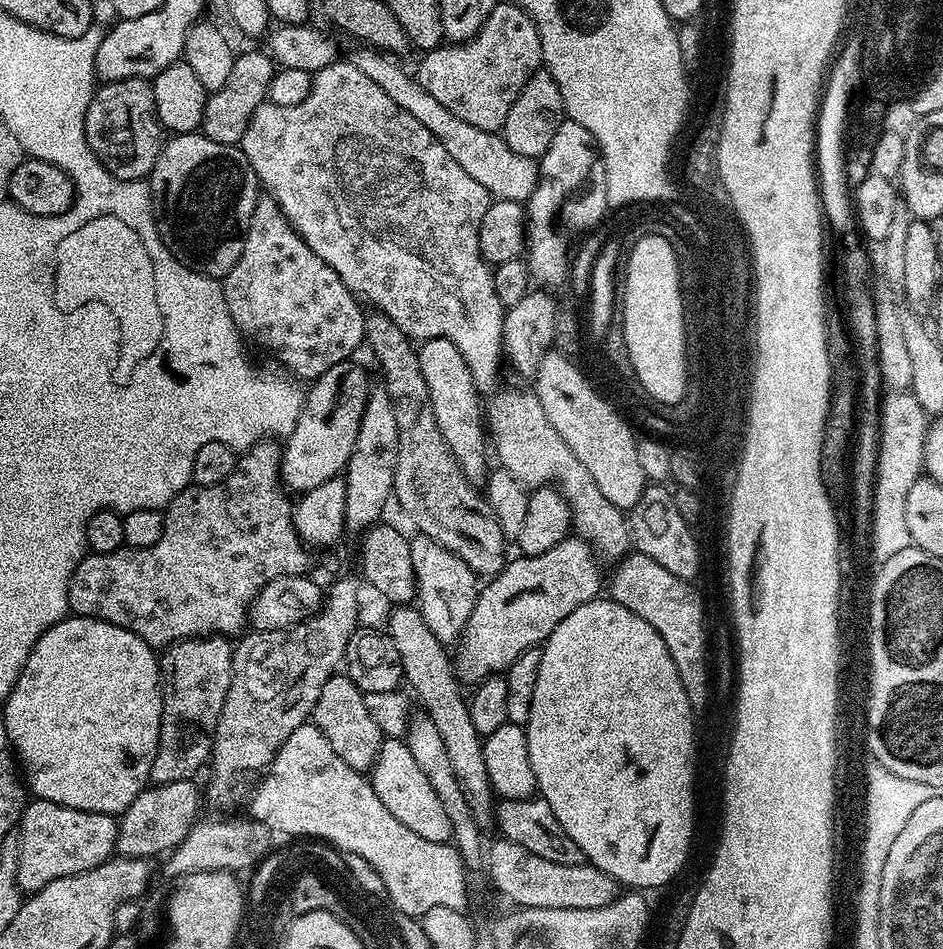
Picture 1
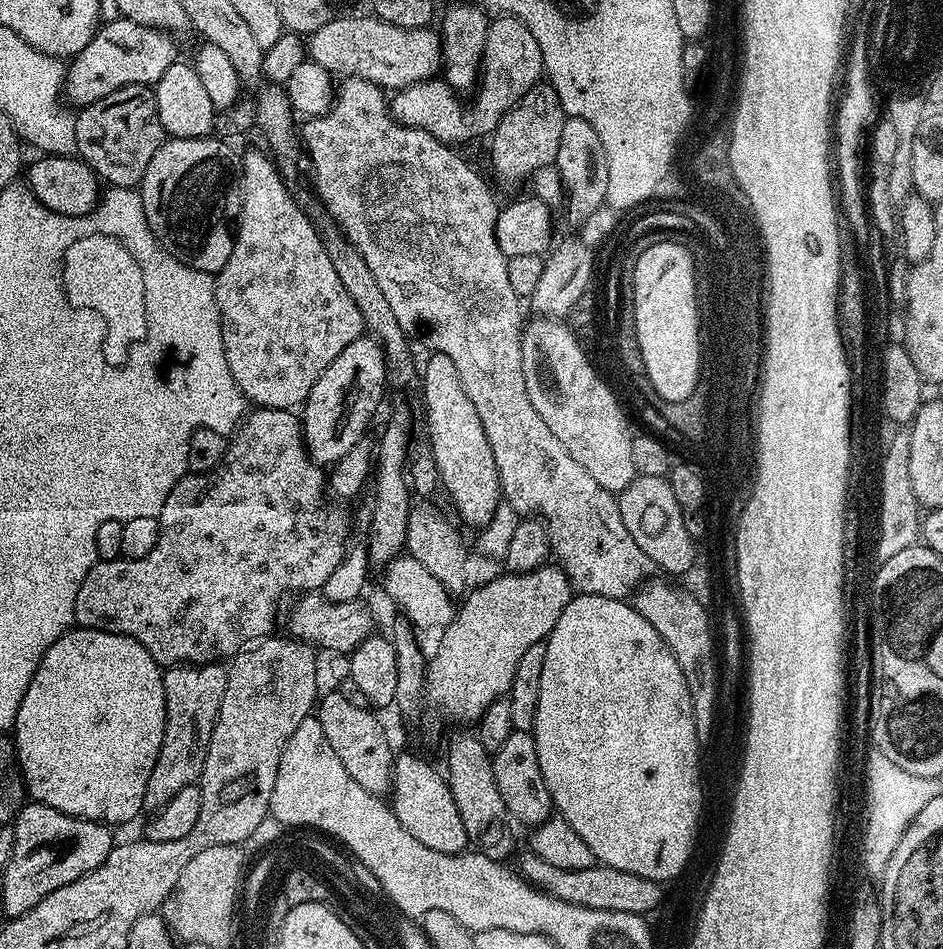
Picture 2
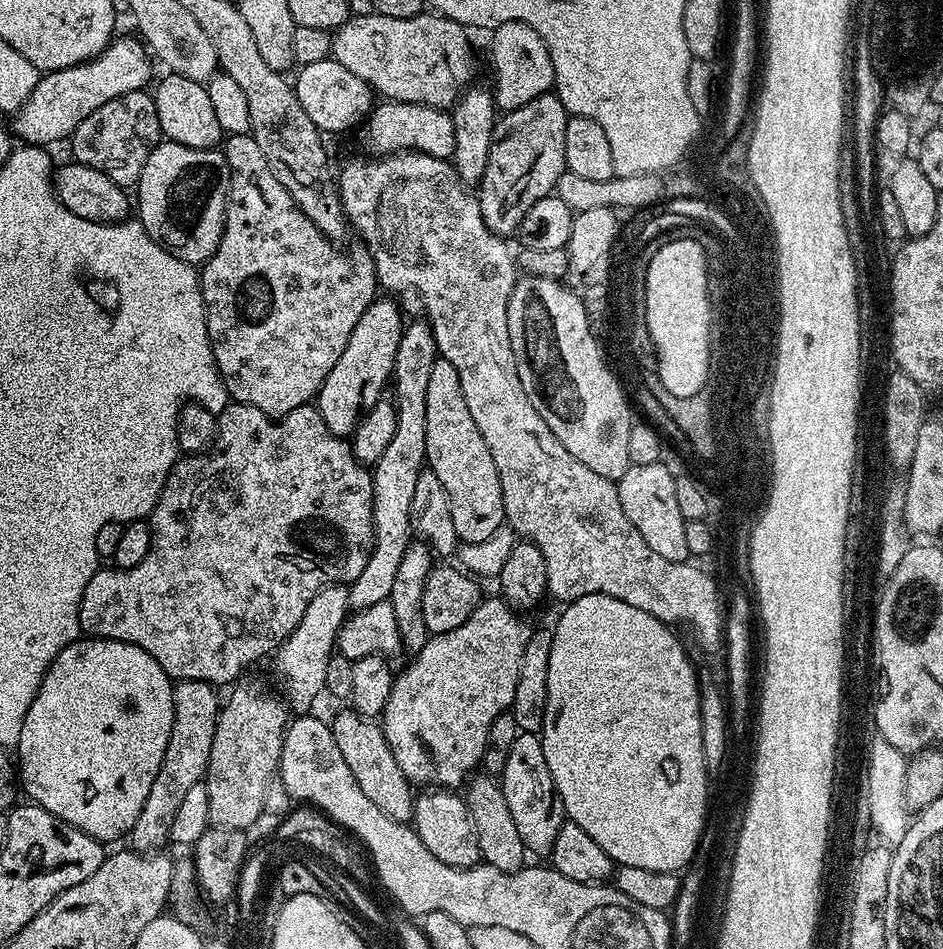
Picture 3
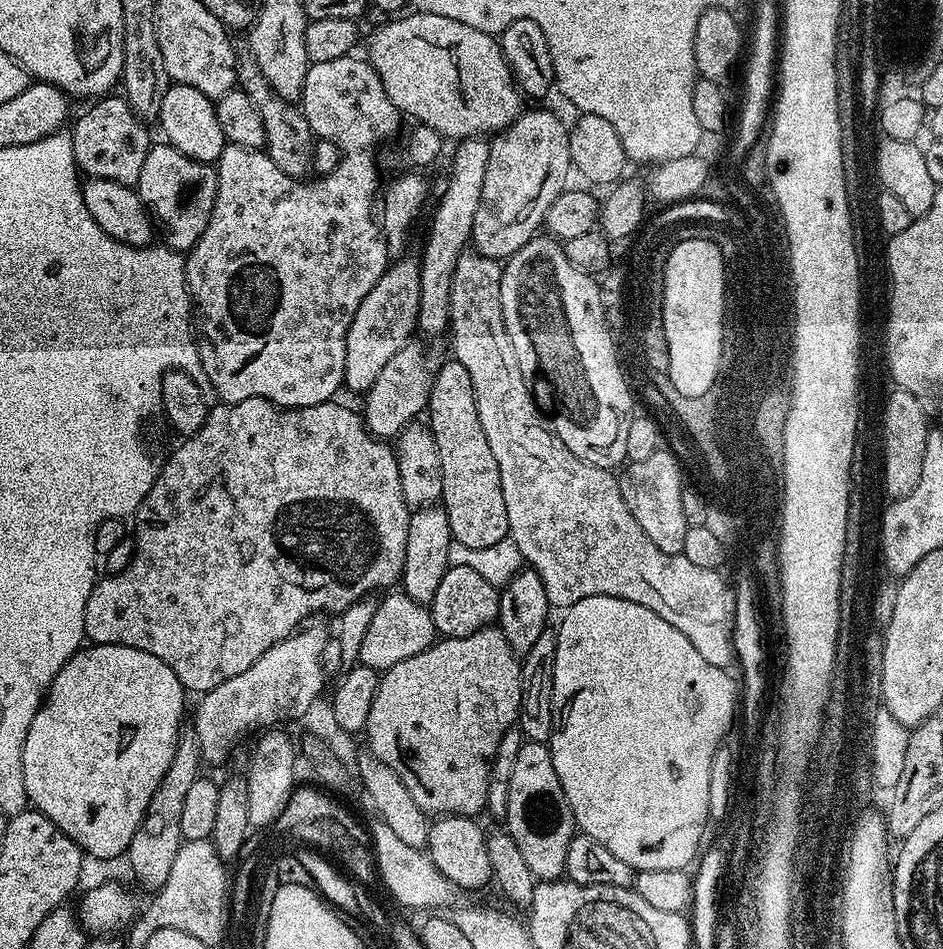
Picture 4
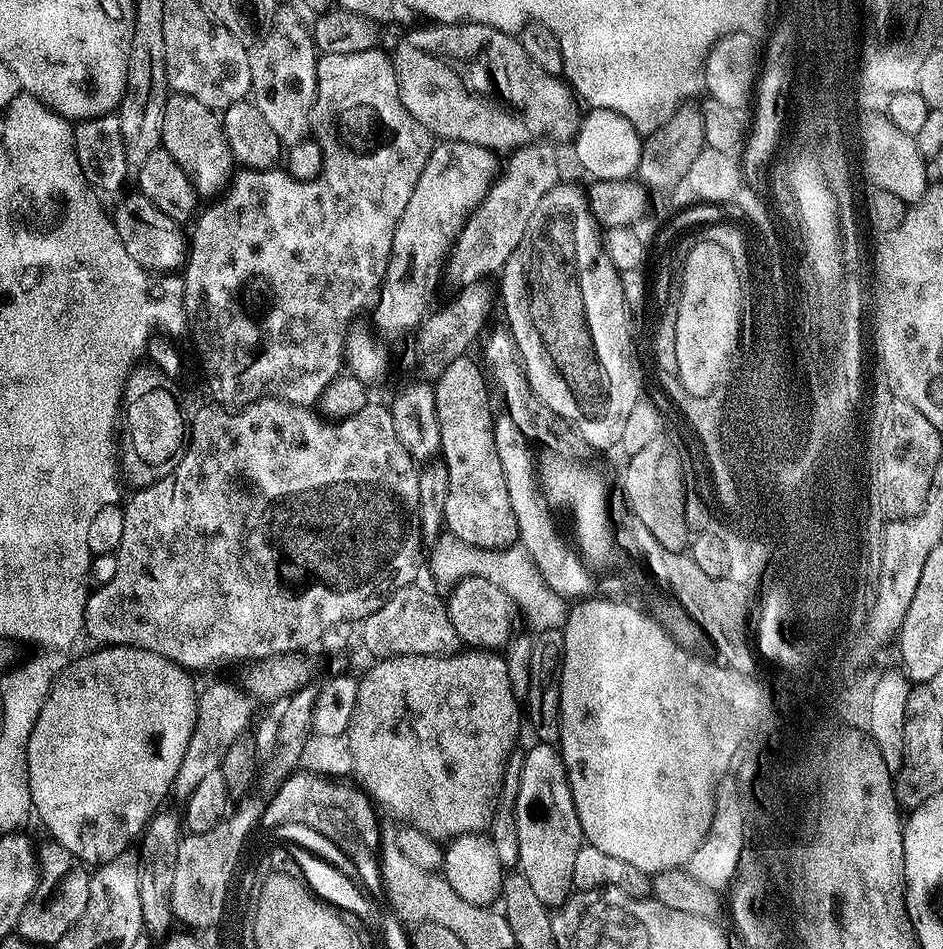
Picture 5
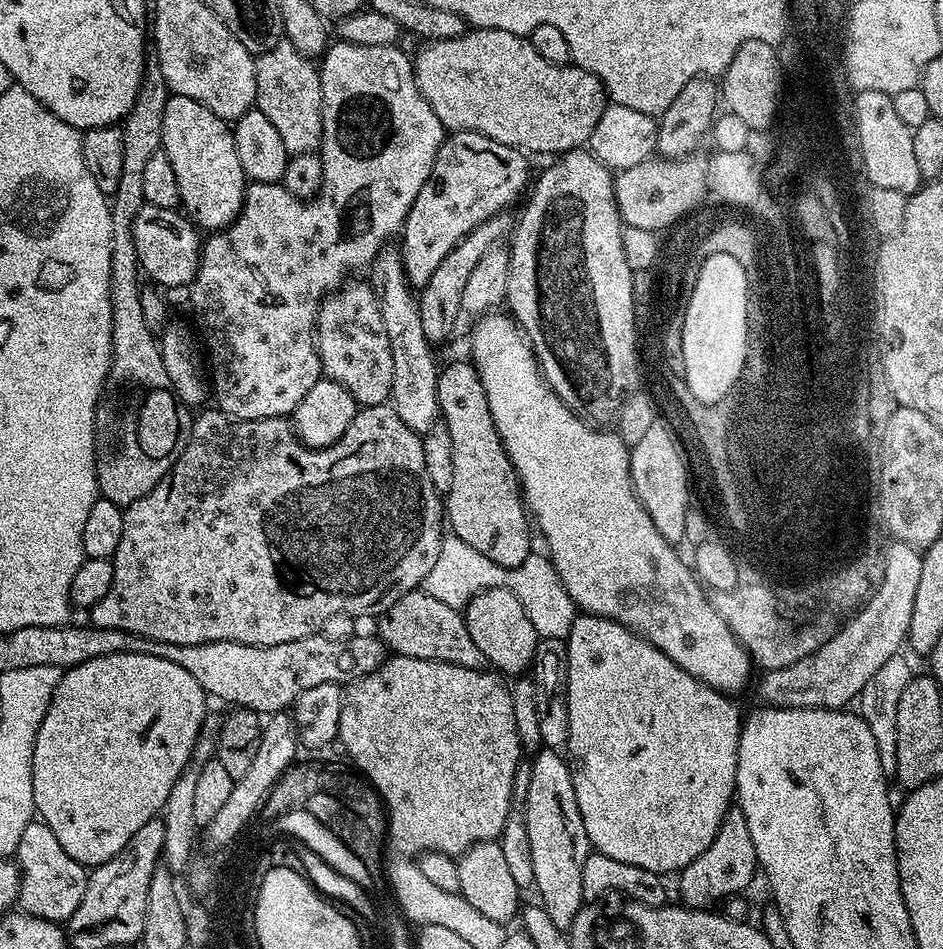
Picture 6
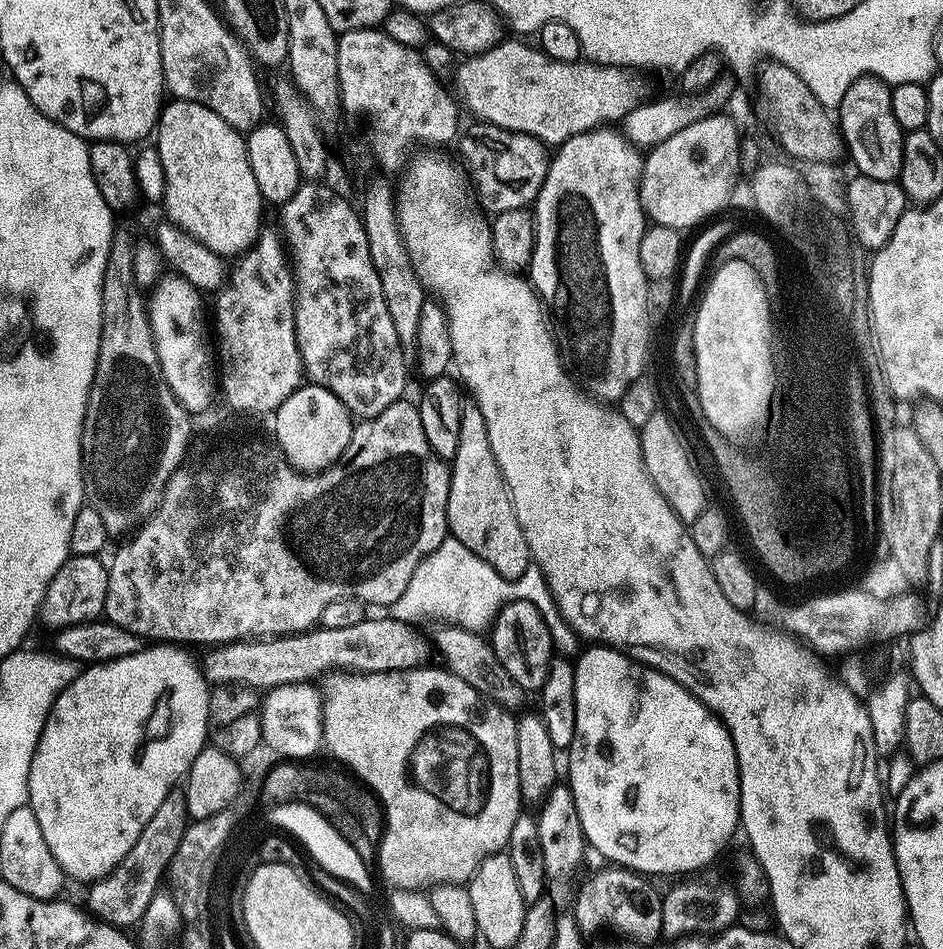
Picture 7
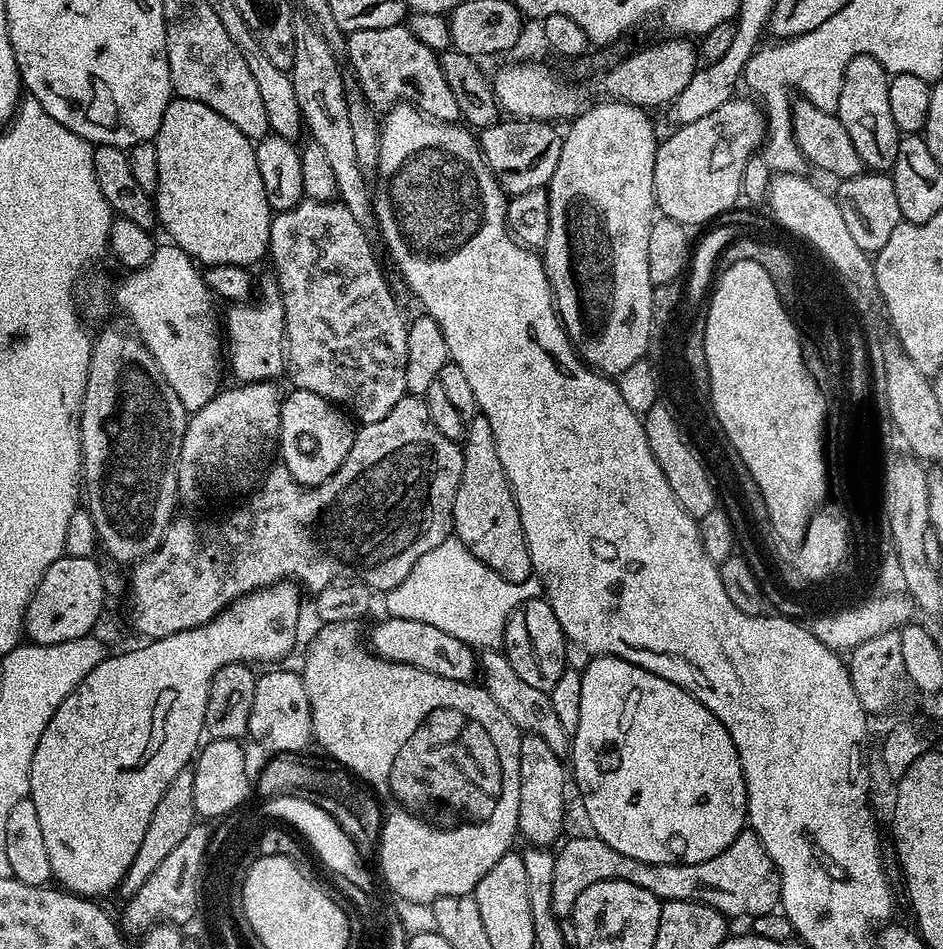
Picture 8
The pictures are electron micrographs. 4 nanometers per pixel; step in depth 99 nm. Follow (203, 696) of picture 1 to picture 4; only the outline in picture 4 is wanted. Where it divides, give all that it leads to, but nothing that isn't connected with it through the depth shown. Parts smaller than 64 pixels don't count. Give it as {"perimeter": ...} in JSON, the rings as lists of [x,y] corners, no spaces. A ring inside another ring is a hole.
{"perimeter":[[[192,734],[181,735],[180,741],[176,743],[174,762],[170,762],[170,770],[166,770],[158,790],[154,790],[148,813],[142,818],[126,853],[126,861],[128,860],[129,866],[132,867],[137,882],[144,888],[158,890],[169,877],[174,858],[177,857],[184,840],[180,829],[182,806],[186,803],[186,794],[190,786],[194,786],[194,782],[201,779],[200,768],[202,769],[202,761],[196,738]]]}

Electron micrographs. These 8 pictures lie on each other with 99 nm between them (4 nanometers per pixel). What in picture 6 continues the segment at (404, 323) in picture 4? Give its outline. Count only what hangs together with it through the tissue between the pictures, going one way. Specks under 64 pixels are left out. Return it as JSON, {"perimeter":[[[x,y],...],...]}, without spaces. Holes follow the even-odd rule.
{"perimeter":[[[452,132],[445,139],[434,158],[434,166],[430,170],[430,178],[422,190],[418,190],[418,198],[414,198],[414,206],[408,211],[404,220],[402,235],[399,237],[398,251],[408,281],[413,289],[420,290],[426,282],[430,282],[430,274],[438,270],[442,258],[450,254],[464,237],[469,236],[476,227],[490,218],[501,215],[520,195],[525,195],[528,184],[528,160],[521,149],[506,146],[494,138],[486,138],[486,134],[477,132]]]}

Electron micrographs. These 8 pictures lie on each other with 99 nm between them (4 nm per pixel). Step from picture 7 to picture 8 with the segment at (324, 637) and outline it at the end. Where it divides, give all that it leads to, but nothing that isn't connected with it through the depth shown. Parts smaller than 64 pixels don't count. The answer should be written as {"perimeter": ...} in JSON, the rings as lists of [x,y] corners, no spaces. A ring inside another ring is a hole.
{"perimeter":[[[388,616],[381,624],[373,626],[370,648],[383,660],[409,664],[418,670],[426,670],[426,674],[438,674],[438,678],[472,682],[478,676],[478,656],[474,649],[454,638],[454,634],[446,634],[446,630],[438,630],[438,626],[430,626],[427,622]]]}

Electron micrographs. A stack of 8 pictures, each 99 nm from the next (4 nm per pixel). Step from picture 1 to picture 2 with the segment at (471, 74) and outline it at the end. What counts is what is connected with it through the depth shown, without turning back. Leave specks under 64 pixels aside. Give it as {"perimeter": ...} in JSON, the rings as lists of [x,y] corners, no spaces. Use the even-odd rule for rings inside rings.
{"perimeter":[[[497,15],[488,25],[484,62],[478,87],[471,97],[472,104],[464,108],[460,101],[463,99],[452,91],[447,80],[433,78],[399,89],[393,95],[396,97],[391,97],[390,111],[399,124],[426,130],[446,145],[461,146],[475,136],[487,137],[491,134],[505,114],[519,104],[533,86],[541,83],[543,76],[542,50],[538,50],[534,34],[530,34],[518,18]]]}

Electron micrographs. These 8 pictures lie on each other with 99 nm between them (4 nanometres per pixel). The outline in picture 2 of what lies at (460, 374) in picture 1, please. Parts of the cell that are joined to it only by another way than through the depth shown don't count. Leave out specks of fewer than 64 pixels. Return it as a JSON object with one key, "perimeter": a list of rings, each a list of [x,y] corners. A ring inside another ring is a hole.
{"perimeter":[[[432,352],[429,357],[424,364],[424,412],[428,415],[428,438],[432,446],[430,455],[436,463],[439,481],[443,488],[445,486],[448,490],[461,518],[466,523],[473,524],[473,529],[479,530],[488,525],[490,518],[494,518],[494,510],[498,510],[502,502],[500,475],[494,462],[494,450],[490,450],[486,430],[482,430],[482,418],[478,418],[478,410],[474,410],[474,402],[470,402],[462,386],[462,378],[458,378],[454,361],[441,352]]]}

